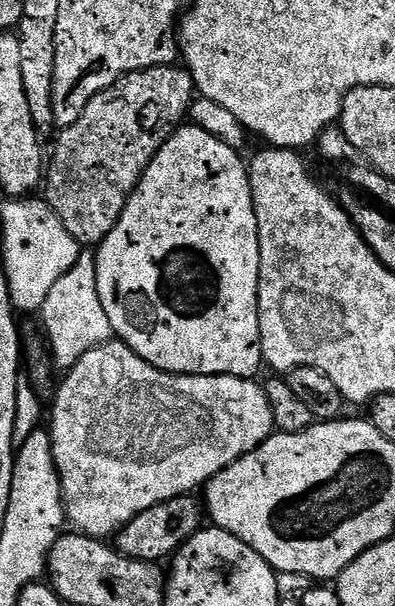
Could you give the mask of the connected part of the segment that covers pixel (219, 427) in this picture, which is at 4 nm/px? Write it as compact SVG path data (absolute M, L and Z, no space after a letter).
M120 340L104 342L93 350L88 350L84 356L68 367L65 383L57 390L57 399L53 402L53 423L47 426L53 441L53 459L61 477L61 495L65 497L65 512L70 523L73 522L82 534L90 534L92 538L109 540L116 535L128 522L135 520L141 512L155 508L155 504L163 504L180 494L192 495L193 489L204 487L216 474L223 472L231 464L259 448L269 435L274 433L273 412L271 404L265 395L264 385L248 378L232 378L226 374L203 376L202 374L168 374L139 357L130 346Z

